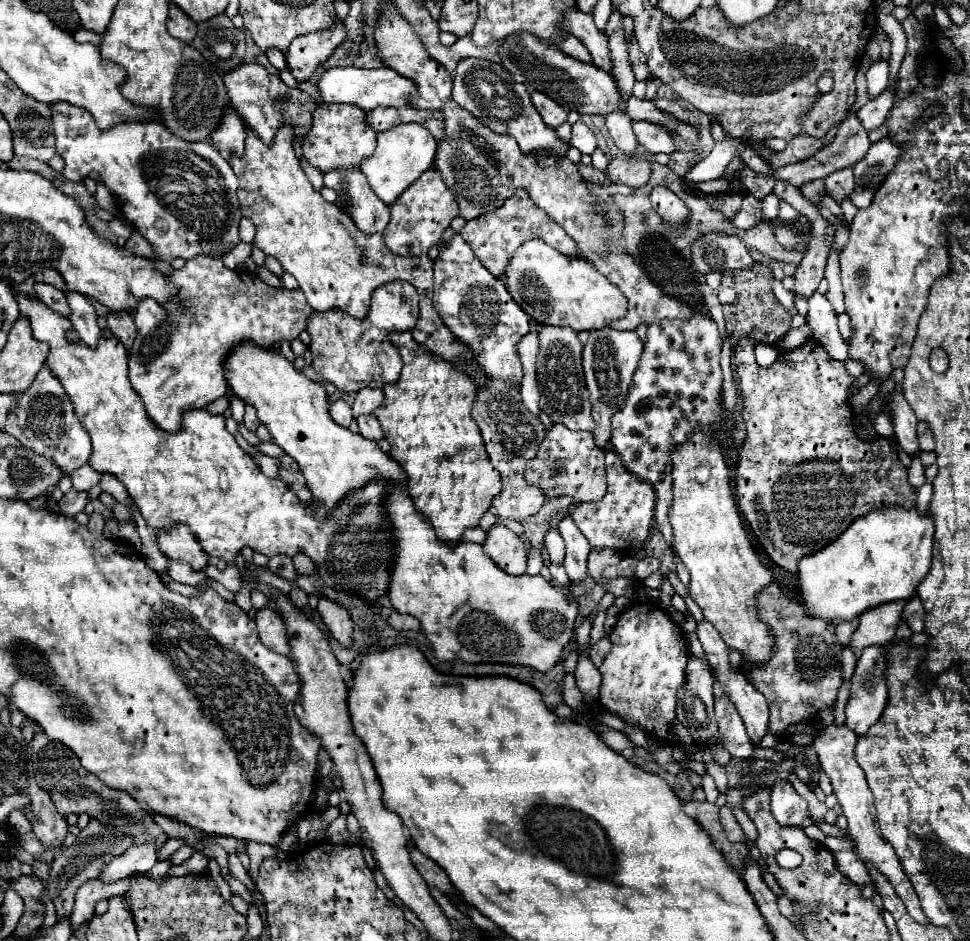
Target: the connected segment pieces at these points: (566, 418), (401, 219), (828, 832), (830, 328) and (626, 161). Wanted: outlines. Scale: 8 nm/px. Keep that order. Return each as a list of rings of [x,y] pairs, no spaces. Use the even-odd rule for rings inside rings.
[[[535,326],[539,336],[539,354],[537,354],[537,384],[539,384],[539,408],[545,412],[553,424],[563,424],[569,430],[593,430],[589,390],[585,386],[583,366],[581,366],[581,342],[577,332],[571,328],[559,326]]]
[[[435,168],[421,174],[405,192],[390,206],[391,219],[383,232],[386,246],[401,256],[425,254],[435,242],[443,238],[451,220],[457,216],[457,204],[453,192],[445,186]]]
[[[825,820],[815,822],[815,824],[819,826],[819,830],[821,830],[825,836],[837,836],[837,838],[845,838],[845,836],[849,836],[847,830],[841,830],[841,828],[837,828],[835,824],[827,824]]]
[[[815,292],[809,298],[809,314],[807,314],[807,324],[813,332],[813,338],[827,350],[827,354],[833,360],[849,360],[849,342],[839,334],[837,328],[837,312],[829,304],[829,300]]]
[[[621,156],[607,166],[605,174],[613,184],[627,184],[639,188],[649,182],[651,164],[653,162],[645,156]]]

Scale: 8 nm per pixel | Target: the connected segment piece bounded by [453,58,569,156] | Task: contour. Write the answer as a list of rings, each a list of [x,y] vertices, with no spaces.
[[[465,58],[459,62],[453,78],[453,98],[469,110],[477,120],[485,122],[493,132],[503,132],[513,136],[523,152],[533,152],[539,148],[553,150],[557,156],[565,156],[569,144],[561,142],[555,130],[547,128],[539,112],[531,104],[529,92],[523,84],[515,82],[513,76],[503,68],[499,60],[487,58]]]

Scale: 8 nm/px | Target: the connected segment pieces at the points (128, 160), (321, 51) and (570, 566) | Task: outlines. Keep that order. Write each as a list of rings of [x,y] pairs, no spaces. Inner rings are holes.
[[[51,104],[57,154],[65,160],[63,176],[73,182],[83,182],[89,172],[99,172],[105,186],[113,192],[115,202],[137,232],[161,254],[161,260],[191,260],[199,254],[221,258],[239,242],[241,204],[237,200],[237,176],[229,162],[207,142],[187,142],[171,134],[159,122],[121,122],[109,130],[99,130],[93,116],[71,104]]]
[[[337,20],[337,26],[333,26],[329,32],[297,36],[285,52],[289,72],[297,82],[309,80],[311,74],[333,54],[333,48],[337,48],[341,40],[345,40],[345,28],[341,20]]]
[[[565,516],[561,520],[559,534],[563,536],[565,546],[567,546],[567,554],[563,560],[567,576],[571,582],[581,582],[587,574],[587,556],[589,556],[591,546],[571,516]]]

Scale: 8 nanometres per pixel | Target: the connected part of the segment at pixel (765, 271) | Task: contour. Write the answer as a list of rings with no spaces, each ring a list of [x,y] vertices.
[[[755,262],[753,268],[739,270],[733,274],[735,274],[737,300],[729,306],[723,306],[731,346],[735,346],[743,336],[753,336],[757,342],[777,344],[785,336],[785,332],[791,328],[791,318],[797,314],[797,308],[793,306],[791,310],[787,310],[777,302],[777,298],[773,296],[773,290],[771,290],[773,272],[769,266]]]

